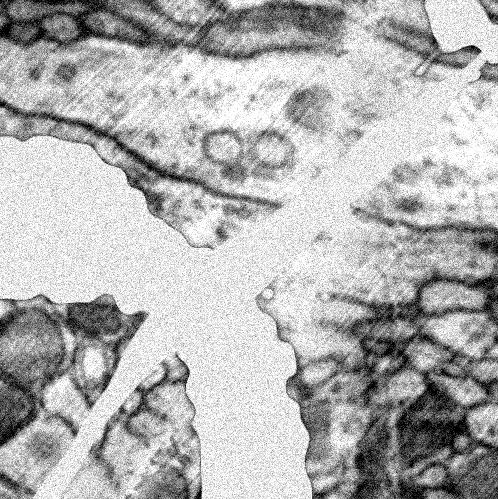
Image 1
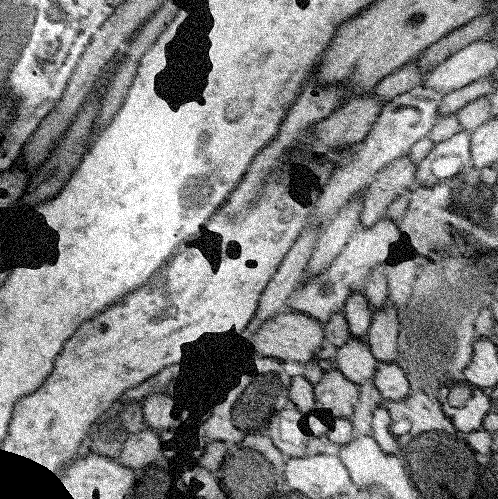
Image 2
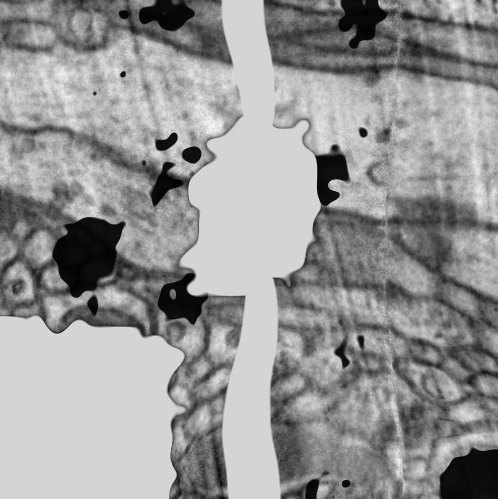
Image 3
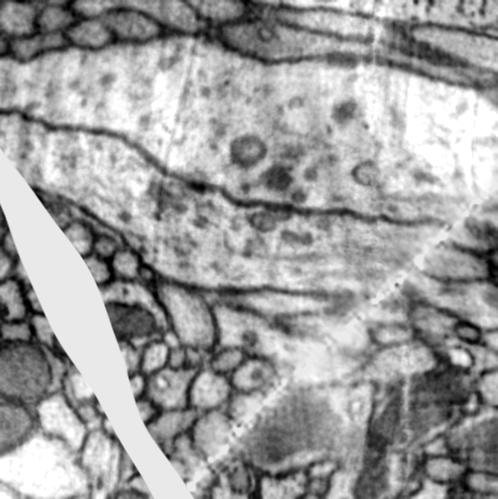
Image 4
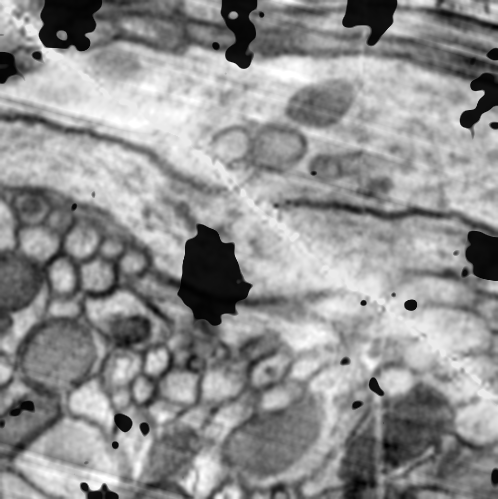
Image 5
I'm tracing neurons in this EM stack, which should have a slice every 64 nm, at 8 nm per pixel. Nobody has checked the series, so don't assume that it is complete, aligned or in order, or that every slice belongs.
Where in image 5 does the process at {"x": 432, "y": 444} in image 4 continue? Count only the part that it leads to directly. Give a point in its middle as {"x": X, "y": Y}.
{"x": 426, "y": 475}

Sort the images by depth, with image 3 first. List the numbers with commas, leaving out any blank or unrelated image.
3, 2, 4, 1, 5

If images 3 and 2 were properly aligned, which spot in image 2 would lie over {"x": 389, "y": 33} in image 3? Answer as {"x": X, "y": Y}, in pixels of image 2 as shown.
{"x": 109, "y": 50}

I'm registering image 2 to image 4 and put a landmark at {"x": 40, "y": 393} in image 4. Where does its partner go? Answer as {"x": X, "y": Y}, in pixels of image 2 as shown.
{"x": 277, "y": 472}

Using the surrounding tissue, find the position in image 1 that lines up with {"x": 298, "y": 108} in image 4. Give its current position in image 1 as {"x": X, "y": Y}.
{"x": 267, "y": 103}

